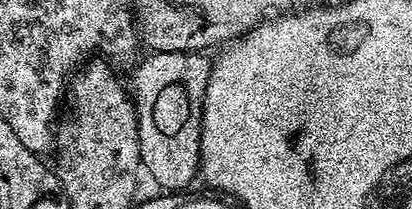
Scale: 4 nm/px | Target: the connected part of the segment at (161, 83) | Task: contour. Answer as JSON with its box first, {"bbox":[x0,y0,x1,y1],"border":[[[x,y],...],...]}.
{"bbox":[128,52,211,189],"border":[[[151,52],[148,57],[144,58],[138,66],[130,73],[130,85],[128,84],[128,92],[134,102],[134,110],[138,112],[138,144],[142,147],[142,160],[140,162],[143,170],[150,172],[150,177],[158,185],[163,185],[166,189],[182,189],[185,185],[190,185],[200,173],[200,139],[202,138],[202,100],[206,94],[208,87],[208,79],[210,78],[211,58],[205,52],[183,52],[183,53],[156,53]]]}

